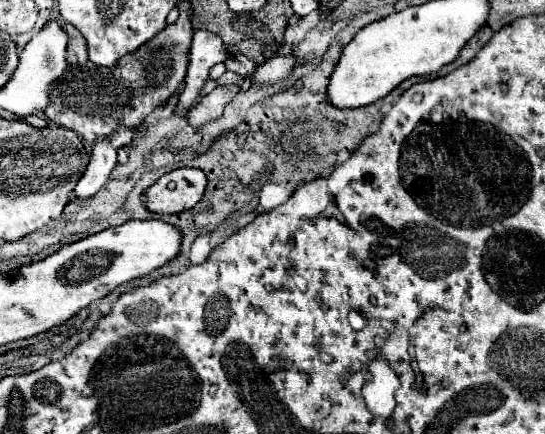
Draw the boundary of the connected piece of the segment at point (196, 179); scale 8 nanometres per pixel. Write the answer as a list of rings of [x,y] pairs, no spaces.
[[[177,168],[161,176],[145,194],[147,208],[157,214],[177,214],[193,208],[205,194],[207,176],[199,168]]]

